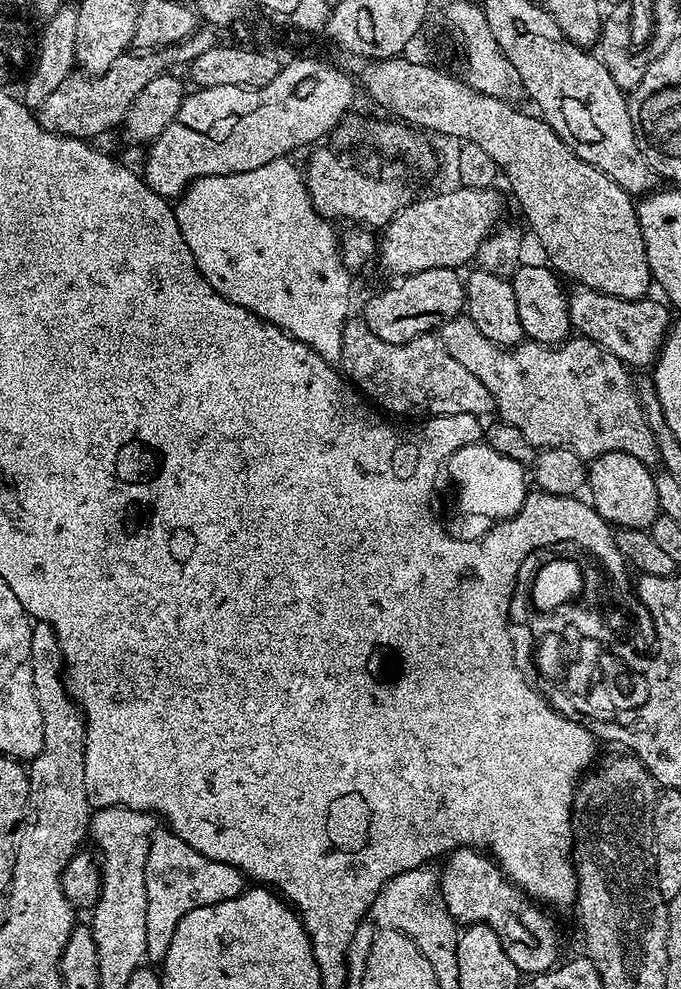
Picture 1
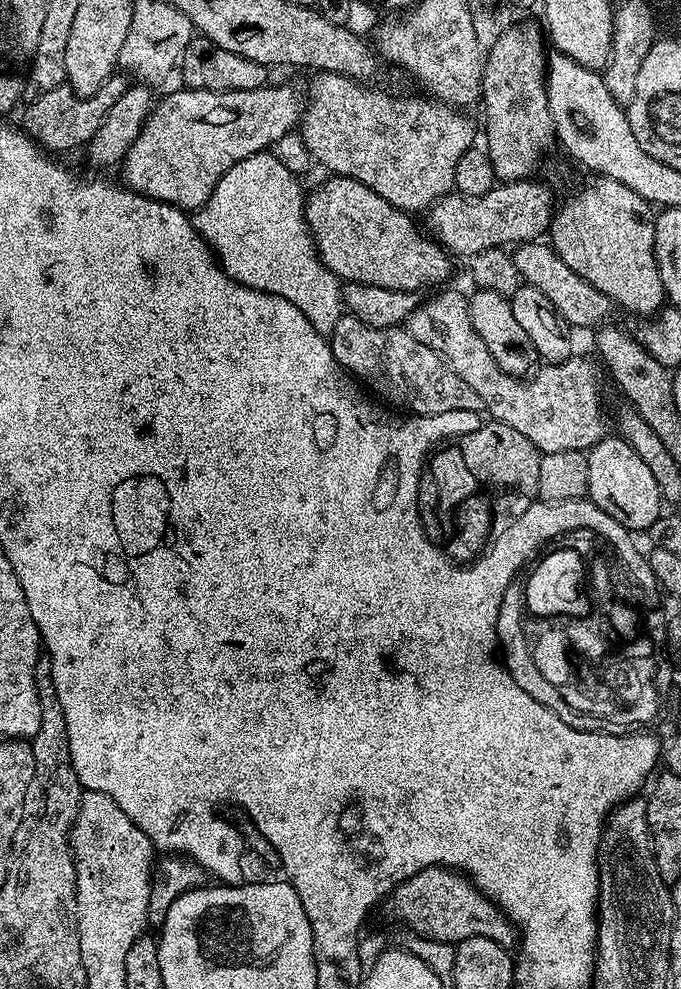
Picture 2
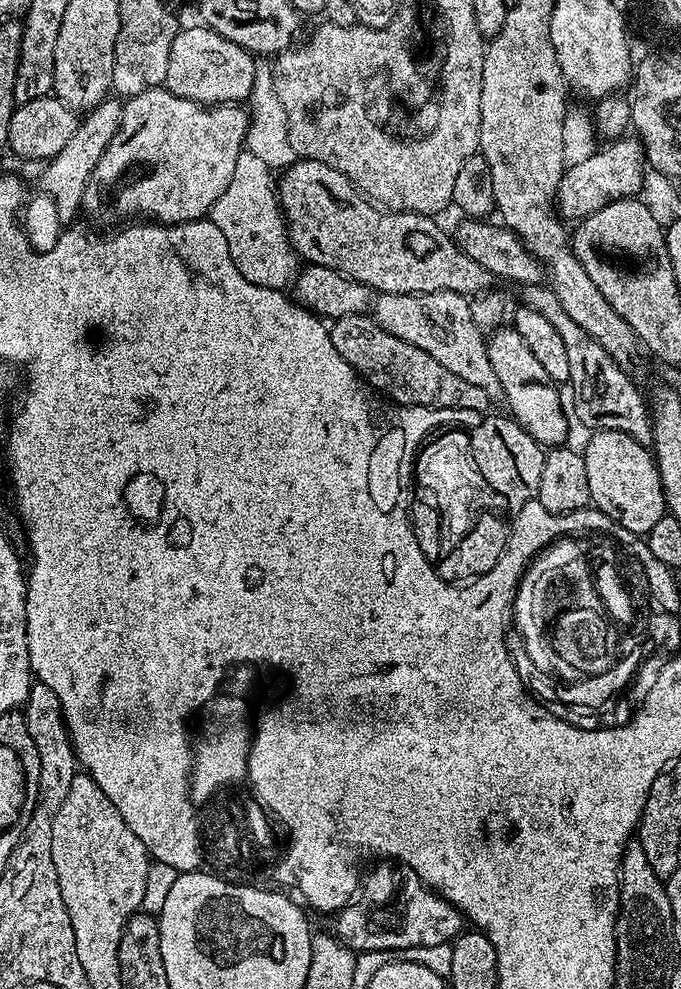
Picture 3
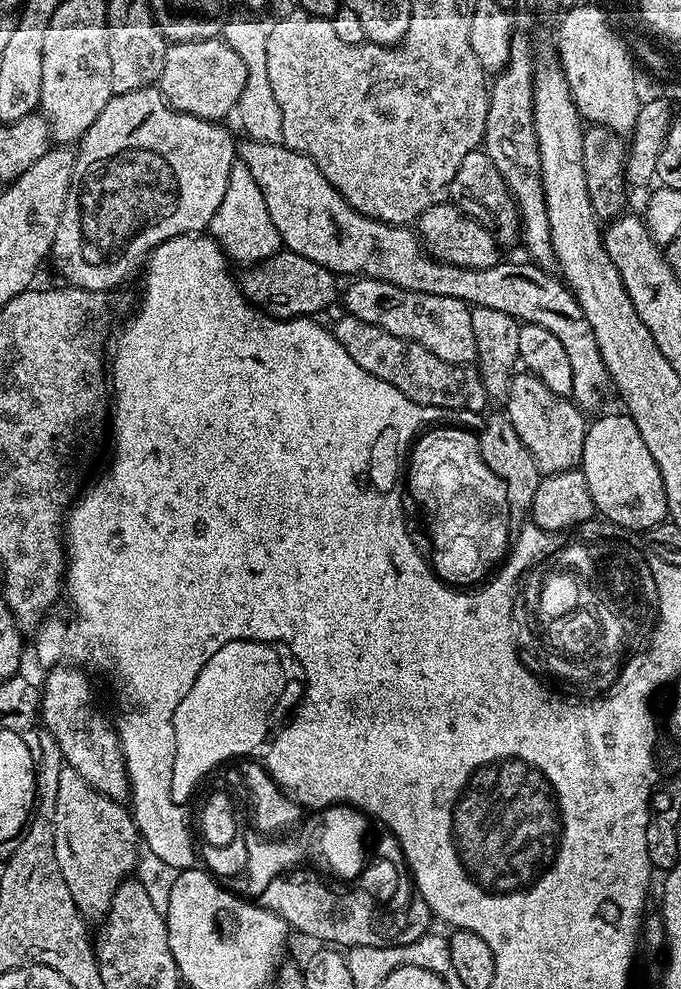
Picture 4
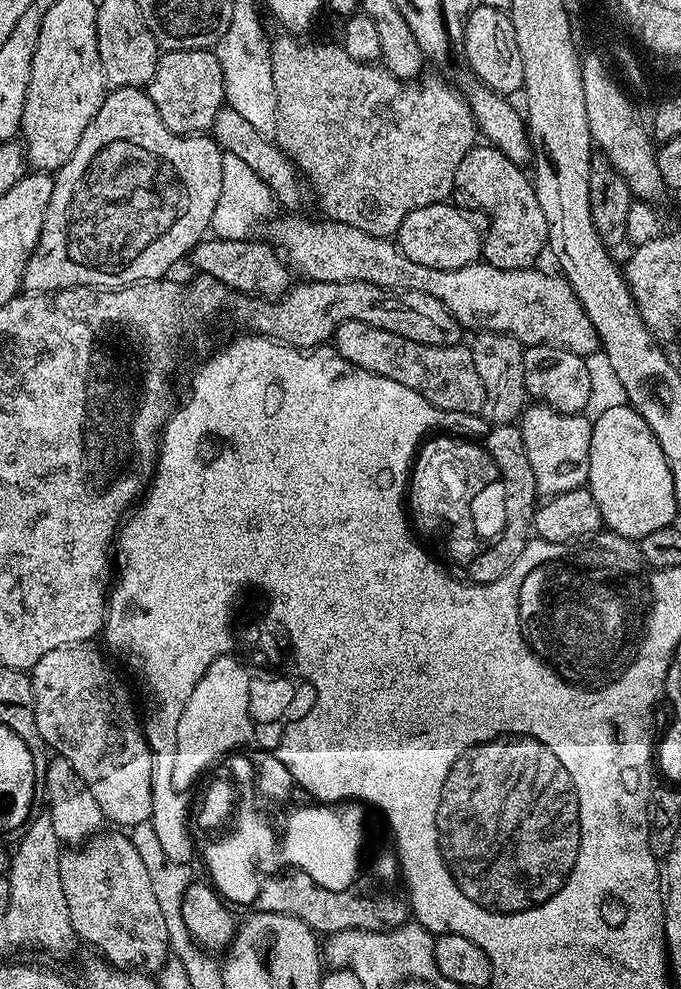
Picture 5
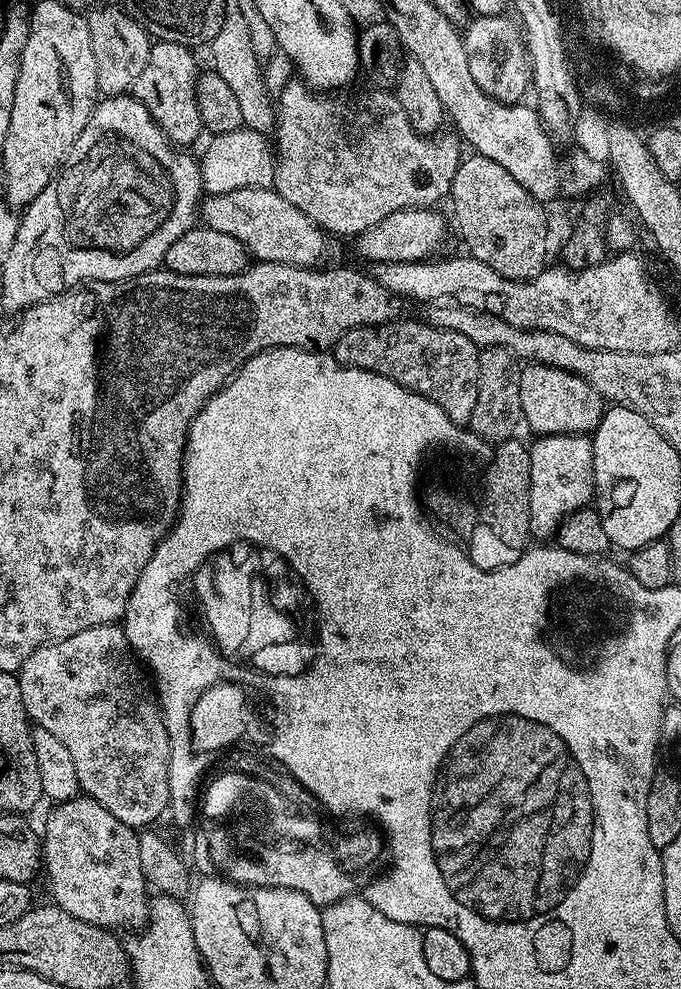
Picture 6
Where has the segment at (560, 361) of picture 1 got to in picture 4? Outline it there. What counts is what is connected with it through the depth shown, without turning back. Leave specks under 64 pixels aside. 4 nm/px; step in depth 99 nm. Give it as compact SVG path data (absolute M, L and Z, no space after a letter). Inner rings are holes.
M356 278L351 281L352 284L348 288L348 308L347 311L353 316L362 318L362 322L370 322L377 324L382 330L386 330L390 334L394 334L403 340L413 340L422 346L426 346L426 350L430 350L430 354L438 354L438 358L442 358L442 362L450 362L451 364L471 365L476 359L476 343L474 342L474 326L470 326L470 318L472 317L472 308L458 298L450 298L449 296L439 296L438 294L426 294L425 292L411 292L409 288L399 288L396 284L387 284L385 280L374 280L371 278Z

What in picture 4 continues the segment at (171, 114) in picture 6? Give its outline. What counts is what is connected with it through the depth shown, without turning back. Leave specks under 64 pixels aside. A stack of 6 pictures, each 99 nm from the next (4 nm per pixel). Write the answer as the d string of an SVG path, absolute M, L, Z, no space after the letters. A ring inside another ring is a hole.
M220 38L191 40L181 44L172 42L166 50L166 66L160 75L158 87L160 93L164 95L164 101L176 112L185 112L203 120L224 122L231 112L233 115L234 109L242 98L242 90L246 90L246 65L242 63L242 58L238 58L238 54L234 54L231 46Z

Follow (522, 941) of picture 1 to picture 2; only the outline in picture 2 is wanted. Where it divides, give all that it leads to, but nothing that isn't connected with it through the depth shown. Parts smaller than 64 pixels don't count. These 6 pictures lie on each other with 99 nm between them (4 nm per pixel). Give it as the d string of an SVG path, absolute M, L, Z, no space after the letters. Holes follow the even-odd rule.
M429 864L426 870L422 870L418 874L414 874L414 882L410 886L410 900L412 894L416 896L416 935L424 936L428 941L437 940L438 942L446 942L453 946L462 943L466 938L490 938L494 942L498 942L498 946L512 950L517 947L518 933L516 925L508 919L508 915L498 907L493 900L486 898L486 894L482 894L472 885L472 881L464 875L450 868L443 867L439 864Z

